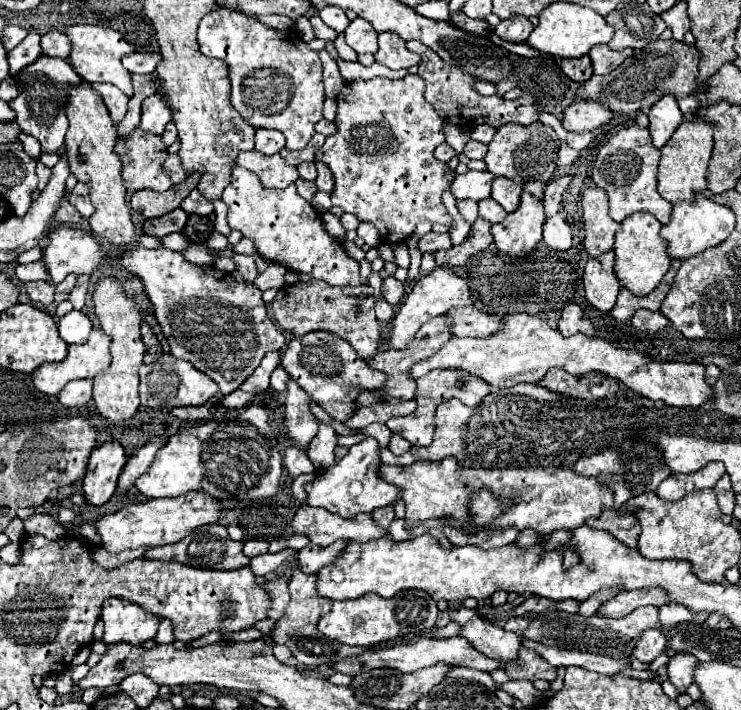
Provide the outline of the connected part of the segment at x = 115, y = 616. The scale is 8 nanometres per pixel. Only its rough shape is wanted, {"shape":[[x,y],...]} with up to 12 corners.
{"shape":[[121,598],[103,602],[103,642],[139,646],[157,616]]}

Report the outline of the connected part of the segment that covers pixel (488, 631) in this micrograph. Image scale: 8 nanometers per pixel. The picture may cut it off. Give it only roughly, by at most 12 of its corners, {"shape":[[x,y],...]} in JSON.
{"shape":[[451,602],[451,620],[485,656],[517,658],[519,634],[483,620],[461,602]]}

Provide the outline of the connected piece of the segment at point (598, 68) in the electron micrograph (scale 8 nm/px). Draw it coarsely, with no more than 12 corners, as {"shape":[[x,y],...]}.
{"shape":[[607,44],[591,48],[595,74],[609,74],[633,50],[611,50]]}

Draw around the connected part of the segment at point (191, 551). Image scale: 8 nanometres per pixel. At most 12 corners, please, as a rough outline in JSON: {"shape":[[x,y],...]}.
{"shape":[[221,524],[191,530],[147,558],[193,568],[235,570],[249,564],[243,542]]}

